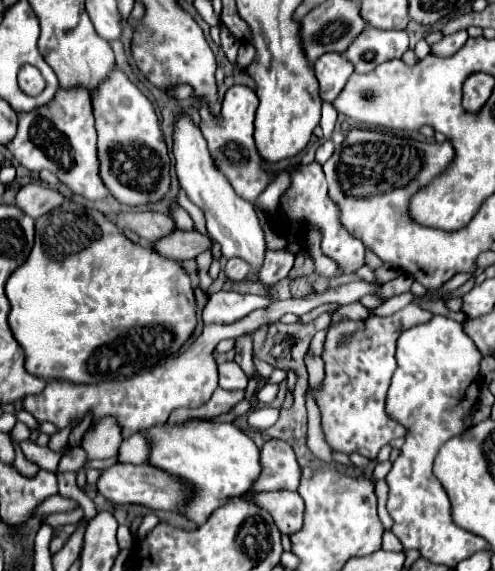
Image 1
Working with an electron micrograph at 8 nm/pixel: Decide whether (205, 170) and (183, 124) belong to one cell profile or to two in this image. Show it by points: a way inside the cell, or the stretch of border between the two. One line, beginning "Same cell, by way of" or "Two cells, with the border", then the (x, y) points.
Same cell, by way of (206, 165)

